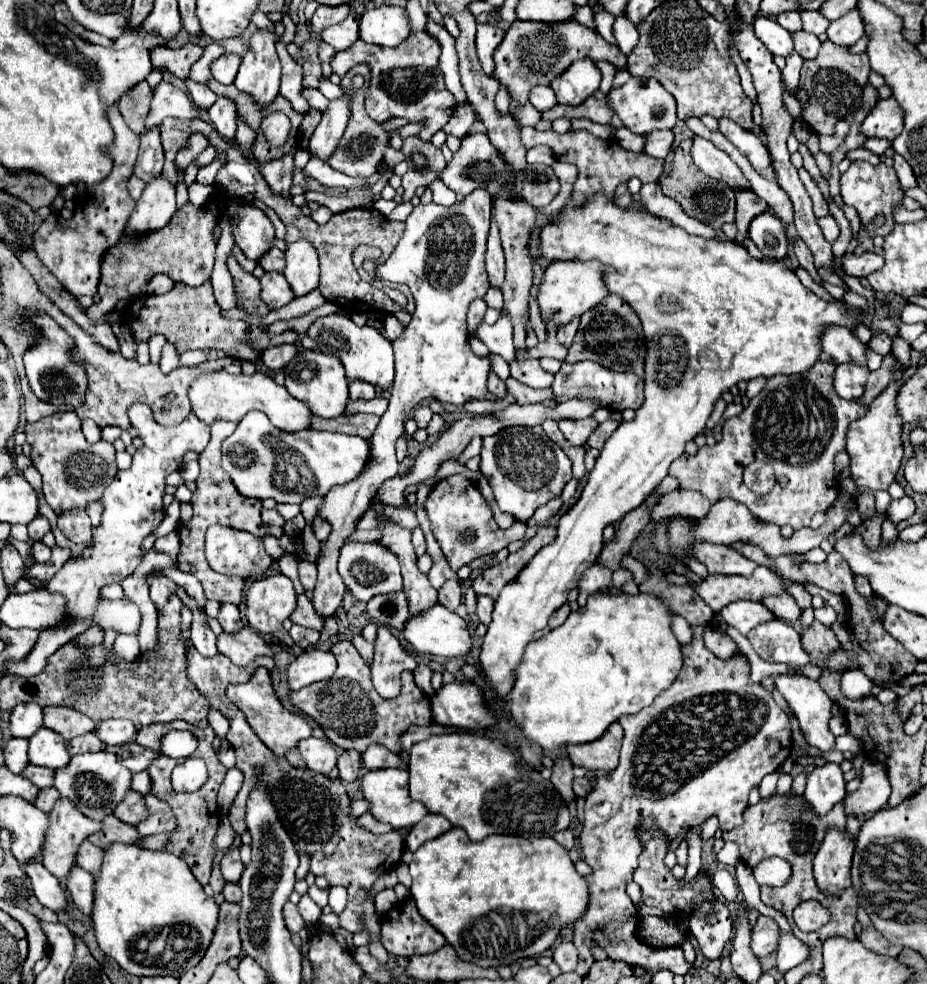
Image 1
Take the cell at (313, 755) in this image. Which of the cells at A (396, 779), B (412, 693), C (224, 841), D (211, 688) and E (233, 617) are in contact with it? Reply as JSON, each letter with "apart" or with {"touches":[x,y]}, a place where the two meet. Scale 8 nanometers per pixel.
{"A":"apart","B":{"touches":[332,743]},"C":"apart","D":{"touches":[315,771]},"E":"apart"}

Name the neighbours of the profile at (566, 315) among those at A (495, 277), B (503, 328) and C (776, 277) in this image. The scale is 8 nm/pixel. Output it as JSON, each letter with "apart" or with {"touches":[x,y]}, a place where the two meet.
{"A":"apart","B":"apart","C":{"touches":[589,260]}}

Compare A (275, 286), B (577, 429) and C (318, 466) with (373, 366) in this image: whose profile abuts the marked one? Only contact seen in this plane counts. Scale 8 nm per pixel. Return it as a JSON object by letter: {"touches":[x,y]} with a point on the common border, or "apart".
{"A":"apart","B":"apart","C":"apart"}

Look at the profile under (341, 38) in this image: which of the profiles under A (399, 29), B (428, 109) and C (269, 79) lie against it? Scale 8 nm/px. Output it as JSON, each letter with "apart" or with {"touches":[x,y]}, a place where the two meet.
{"A":{"touches":[358,27]},"B":{"touches":[348,47]},"C":"apart"}

